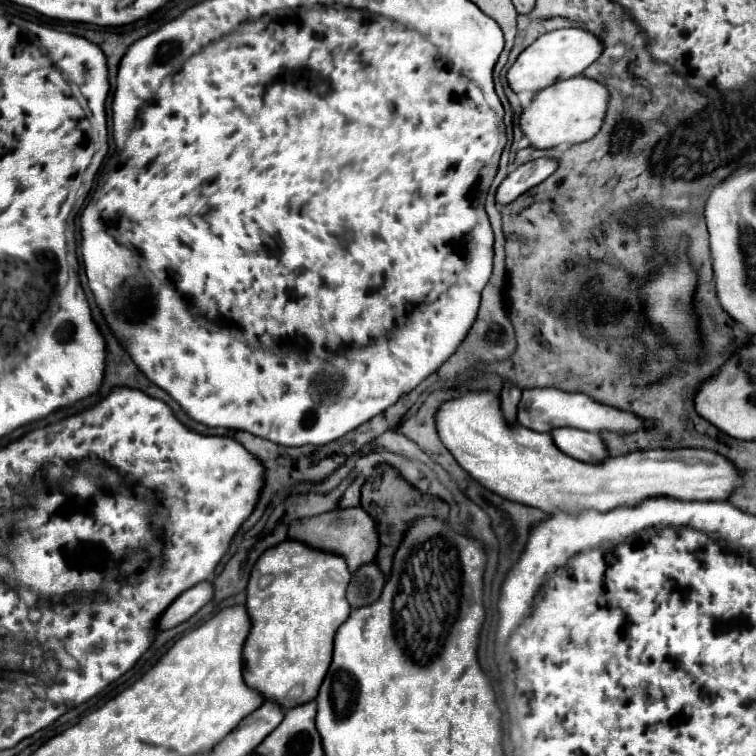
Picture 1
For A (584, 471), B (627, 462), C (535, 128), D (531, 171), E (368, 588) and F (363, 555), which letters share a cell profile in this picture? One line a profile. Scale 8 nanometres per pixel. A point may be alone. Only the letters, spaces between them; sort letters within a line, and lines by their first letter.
A B
C
D
E
F

